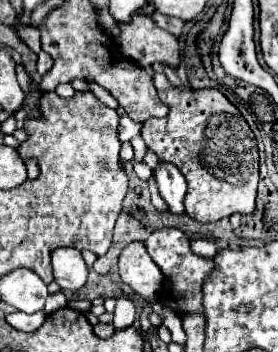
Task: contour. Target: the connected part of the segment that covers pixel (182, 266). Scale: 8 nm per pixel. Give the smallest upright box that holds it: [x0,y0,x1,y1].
[145,228,213,316]

